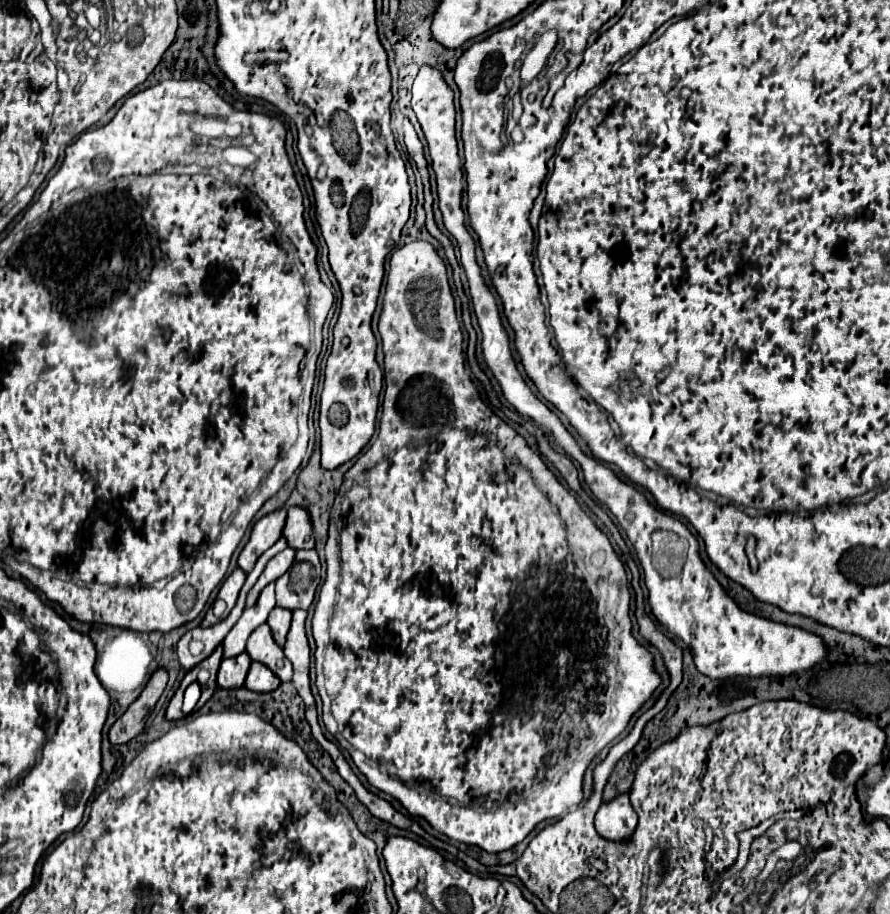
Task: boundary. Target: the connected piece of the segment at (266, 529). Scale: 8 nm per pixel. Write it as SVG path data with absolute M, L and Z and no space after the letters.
M278 508L254 524L250 540L238 558L238 566L244 572L250 572L254 568L256 560L282 536L284 520L286 520L286 508Z

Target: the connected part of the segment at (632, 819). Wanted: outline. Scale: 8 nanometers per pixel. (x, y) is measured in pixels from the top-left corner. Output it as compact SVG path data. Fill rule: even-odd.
M618 794L612 800L604 802L596 812L594 824L596 830L610 840L626 840L636 828L636 812L630 804L630 794Z

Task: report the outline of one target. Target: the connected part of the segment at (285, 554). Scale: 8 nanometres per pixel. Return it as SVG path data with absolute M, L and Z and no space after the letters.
M286 548L286 550L282 550L280 554L276 554L268 564L266 564L266 568L264 568L264 572L262 572L262 576L258 578L258 582L254 584L254 588L248 592L248 598L246 598L246 606L252 606L256 600L258 600L258 596L260 596L260 592L262 592L262 588L268 584L268 582L274 582L274 580L278 580L288 568L290 568L290 564L294 562L294 556L296 556L296 550L294 548Z

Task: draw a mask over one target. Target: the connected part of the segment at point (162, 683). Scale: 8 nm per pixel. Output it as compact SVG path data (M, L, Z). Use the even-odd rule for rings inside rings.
M158 668L154 670L154 674L150 676L148 684L144 686L142 694L128 706L128 710L112 724L110 728L110 742L112 744L126 744L132 738L136 738L146 724L146 716L148 712L156 706L160 694L164 692L168 684L168 672L166 668Z

